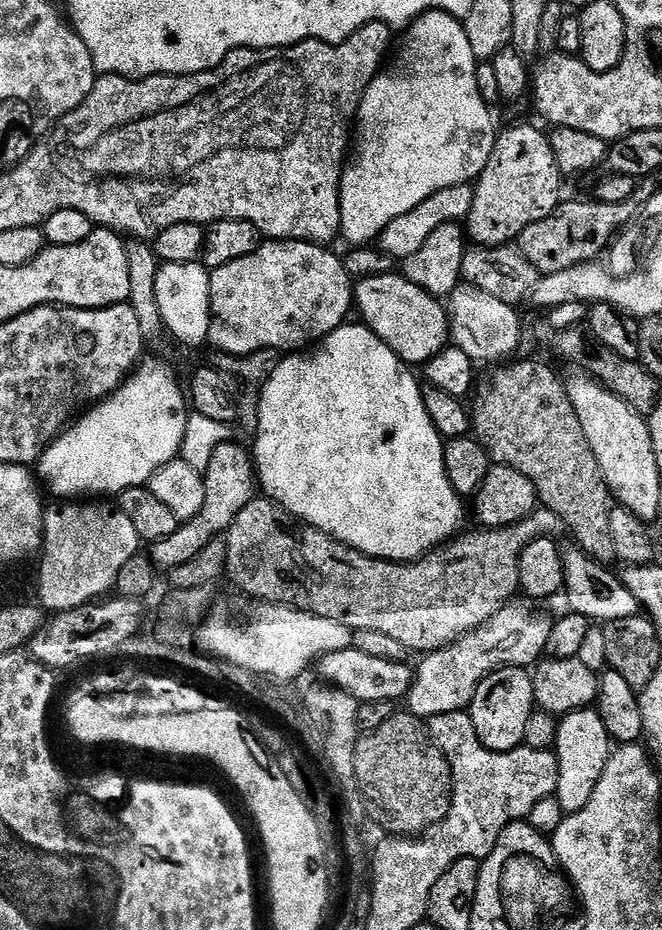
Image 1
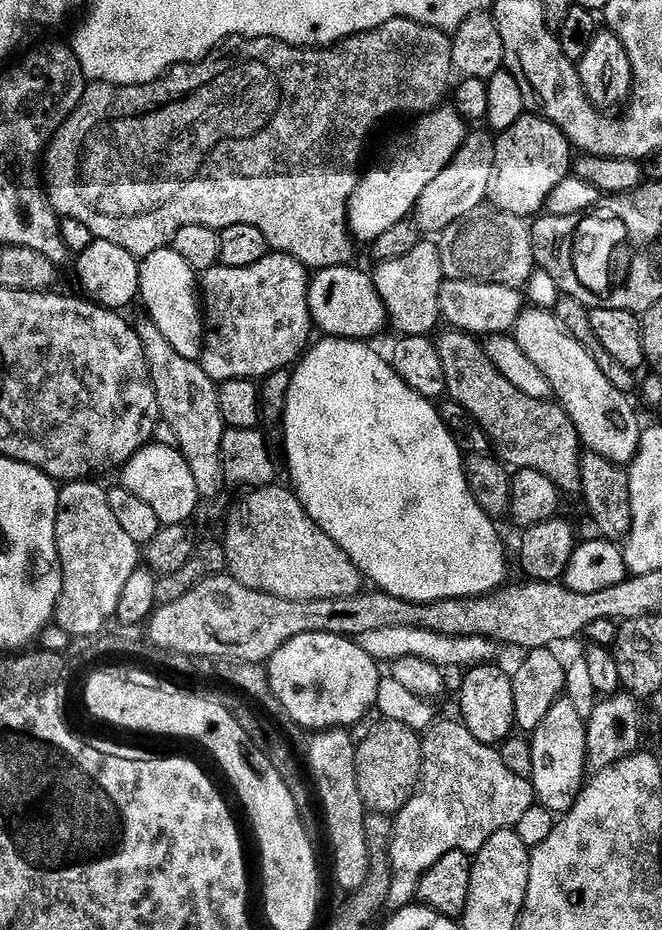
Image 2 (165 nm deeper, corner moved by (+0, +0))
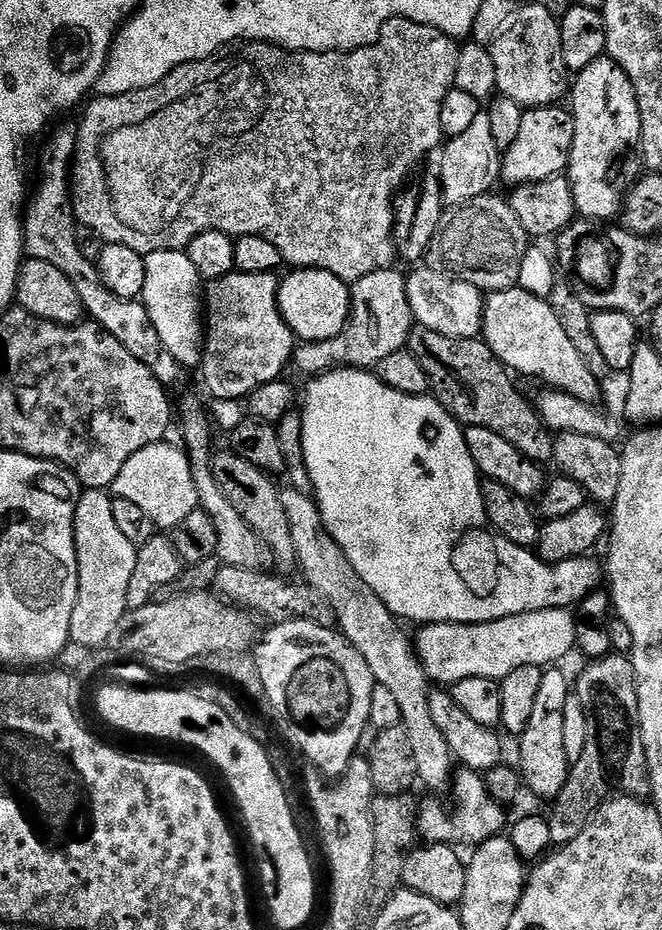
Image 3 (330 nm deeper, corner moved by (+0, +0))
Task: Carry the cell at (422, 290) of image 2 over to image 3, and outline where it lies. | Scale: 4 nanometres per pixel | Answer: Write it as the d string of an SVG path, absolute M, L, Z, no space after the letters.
M395 267L379 268L366 278L358 278L351 285L352 309L348 320L334 338L322 342L301 343L294 352L294 368L315 378L335 368L375 369L382 358L405 351L408 335L412 333L414 321L408 295L404 289L405 273L396 272Z

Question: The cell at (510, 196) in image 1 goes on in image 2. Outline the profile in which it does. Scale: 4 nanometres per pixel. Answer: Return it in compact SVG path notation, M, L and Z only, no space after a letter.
M526 112L496 140L495 174L491 178L489 203L497 211L515 217L537 217L554 188L571 173L574 152L569 140L553 123L539 114Z

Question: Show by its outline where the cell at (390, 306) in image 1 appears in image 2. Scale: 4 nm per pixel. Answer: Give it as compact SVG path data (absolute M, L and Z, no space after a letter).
M341 266L339 268L321 268L319 271L315 273L311 277L310 285L308 288L308 305L310 306L312 310L312 323L315 325L317 329L320 328L322 331L324 331L323 335L328 338L335 338L337 340L358 340L361 342L368 342L371 341L371 336L376 336L379 334L380 331L384 328L384 323L387 325L389 323L389 316L388 316L388 310L386 306L384 305L384 302L382 298L380 297L380 294L378 290L376 289L376 282L375 279L371 275L368 276L364 272L359 272L358 269L356 269L356 266Z

